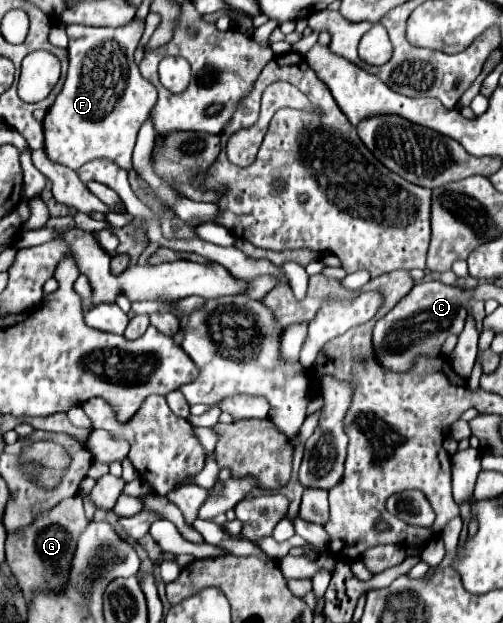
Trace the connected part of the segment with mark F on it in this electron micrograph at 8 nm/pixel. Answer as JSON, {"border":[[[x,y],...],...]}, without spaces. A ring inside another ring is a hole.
{"border":[[[132,19],[124,27],[68,25],[66,33],[70,39],[70,67],[62,93],[44,117],[44,151],[50,161],[66,165],[70,169],[78,169],[92,159],[108,159],[120,169],[130,171],[136,135],[140,131],[140,125],[148,119],[156,101],[156,87],[140,75],[138,65],[134,63],[134,51],[144,33],[144,19]]]}

